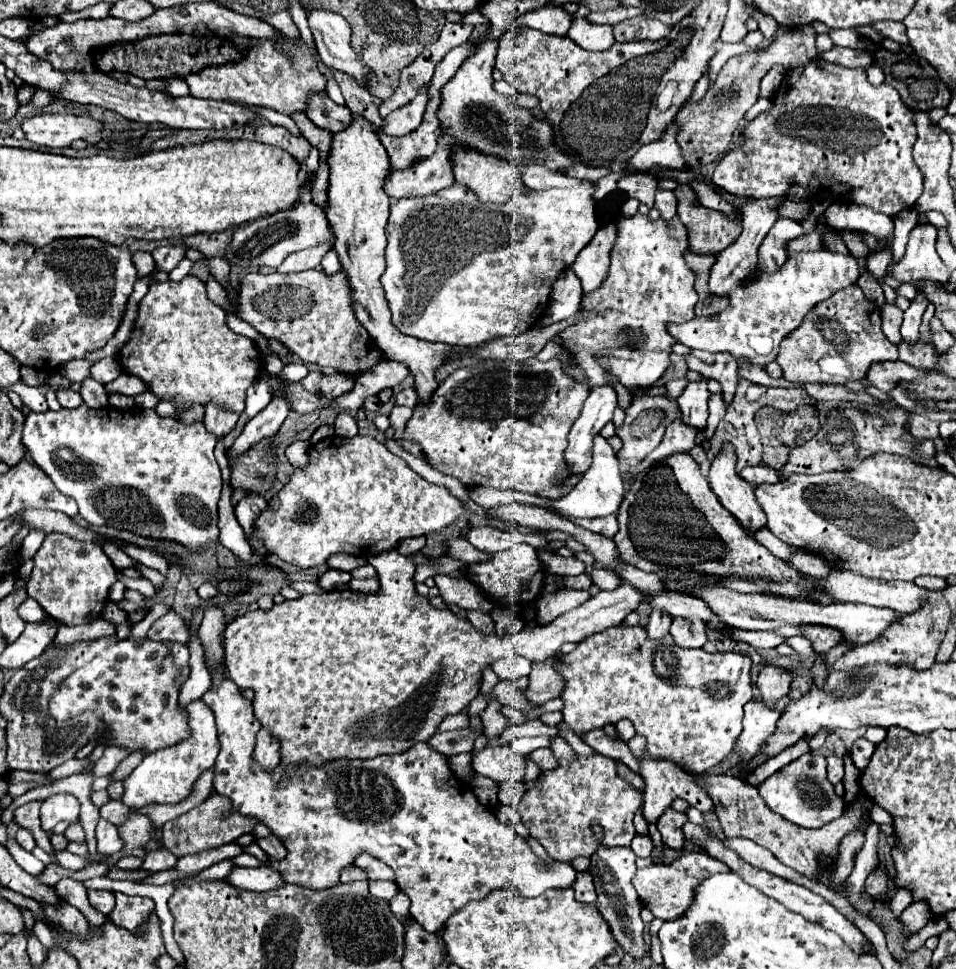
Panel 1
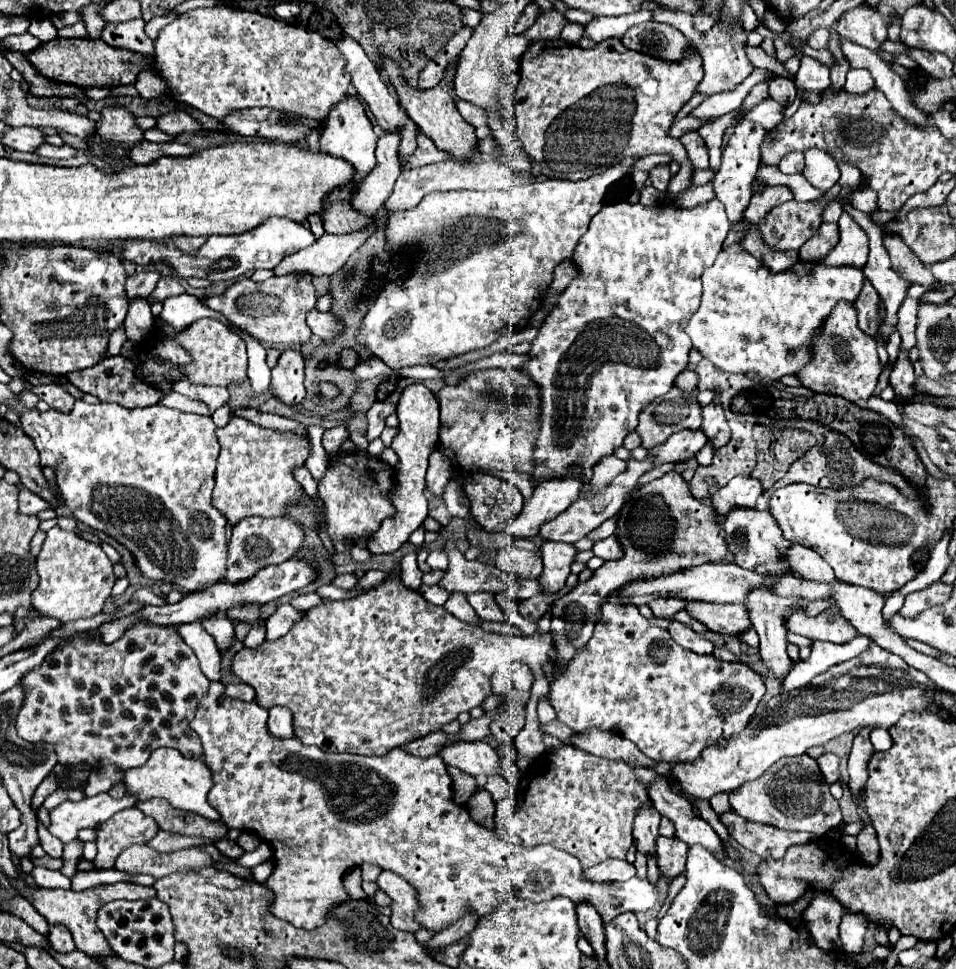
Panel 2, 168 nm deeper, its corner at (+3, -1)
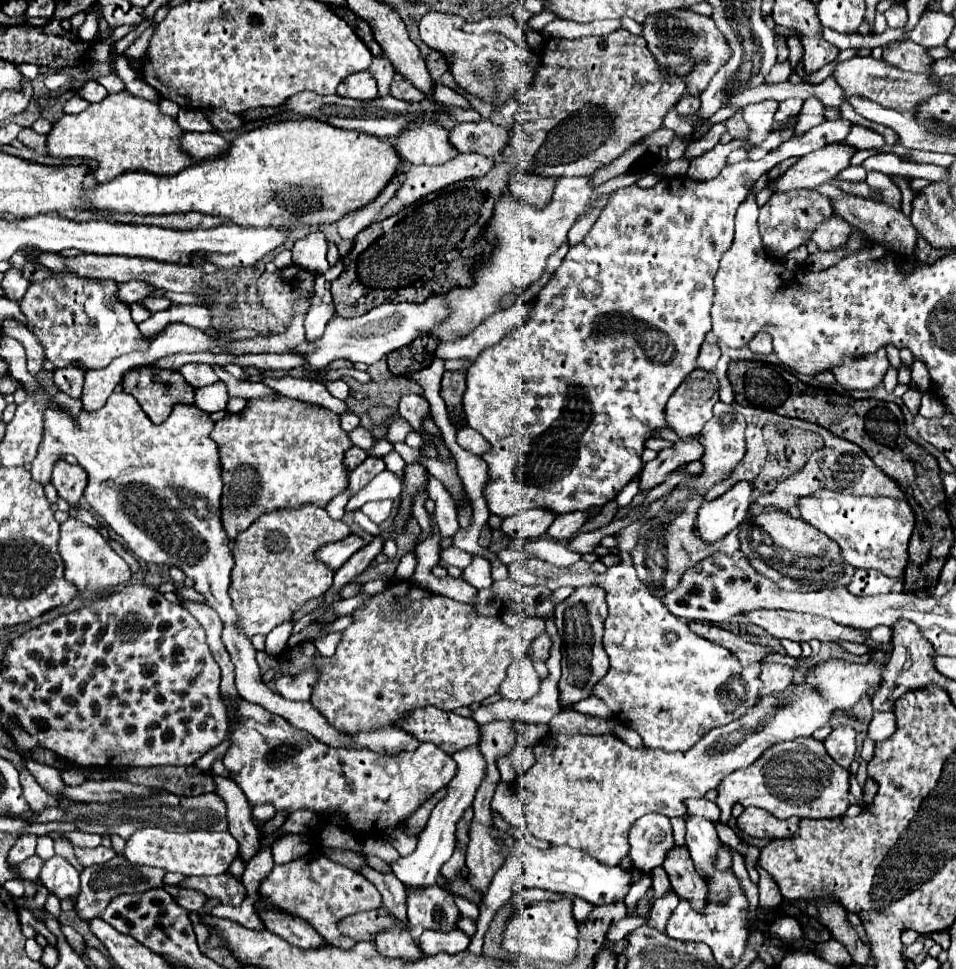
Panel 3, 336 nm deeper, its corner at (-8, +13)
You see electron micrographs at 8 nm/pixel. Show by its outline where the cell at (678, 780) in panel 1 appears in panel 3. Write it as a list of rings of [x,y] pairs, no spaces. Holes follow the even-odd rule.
[[[662,814],[642,816],[630,830],[630,864],[632,864],[632,882],[640,874],[650,874],[654,868],[662,866],[666,854],[672,850],[672,828],[669,818]]]

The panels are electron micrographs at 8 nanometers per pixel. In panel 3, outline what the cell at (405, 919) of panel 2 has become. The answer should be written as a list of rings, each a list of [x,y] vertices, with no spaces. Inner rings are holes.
[[[430,886],[430,890],[424,892],[408,892],[408,920],[410,926],[422,926],[426,930],[436,932],[450,932],[458,928],[456,922],[460,920],[460,912],[452,894],[448,894],[440,886]]]

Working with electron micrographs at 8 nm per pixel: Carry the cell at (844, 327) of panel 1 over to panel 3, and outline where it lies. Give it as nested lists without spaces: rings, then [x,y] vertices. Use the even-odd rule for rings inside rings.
[[[880,350],[880,354],[872,354],[872,358],[860,358],[860,362],[846,362],[840,366],[840,370],[832,370],[838,384],[858,390],[874,390],[878,384],[882,384],[882,378],[888,370],[888,358],[886,350]]]

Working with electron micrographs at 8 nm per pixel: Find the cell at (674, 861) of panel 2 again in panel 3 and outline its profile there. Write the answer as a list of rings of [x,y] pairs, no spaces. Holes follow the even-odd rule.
[[[674,848],[664,860],[664,870],[670,876],[672,890],[680,900],[688,900],[694,910],[704,910],[708,898],[708,884],[694,868],[688,848]]]

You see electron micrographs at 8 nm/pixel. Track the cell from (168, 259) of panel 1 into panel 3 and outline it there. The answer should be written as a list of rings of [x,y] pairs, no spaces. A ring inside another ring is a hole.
[[[124,282],[124,284],[118,284],[118,298],[120,298],[120,302],[130,306],[130,304],[146,298],[148,290],[150,290],[150,286],[146,282]]]

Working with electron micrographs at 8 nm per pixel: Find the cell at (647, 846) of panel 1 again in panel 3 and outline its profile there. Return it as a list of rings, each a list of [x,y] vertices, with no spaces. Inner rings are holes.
[[[660,866],[652,870],[652,888],[654,888],[654,898],[662,898],[666,892],[670,892],[670,882],[666,870]]]

